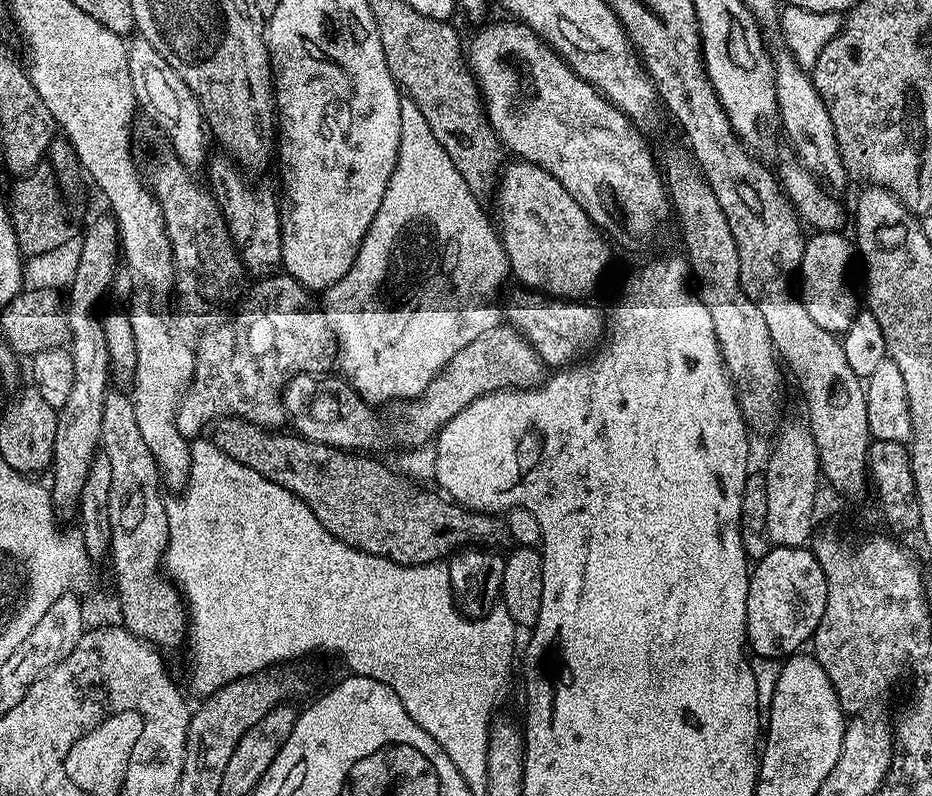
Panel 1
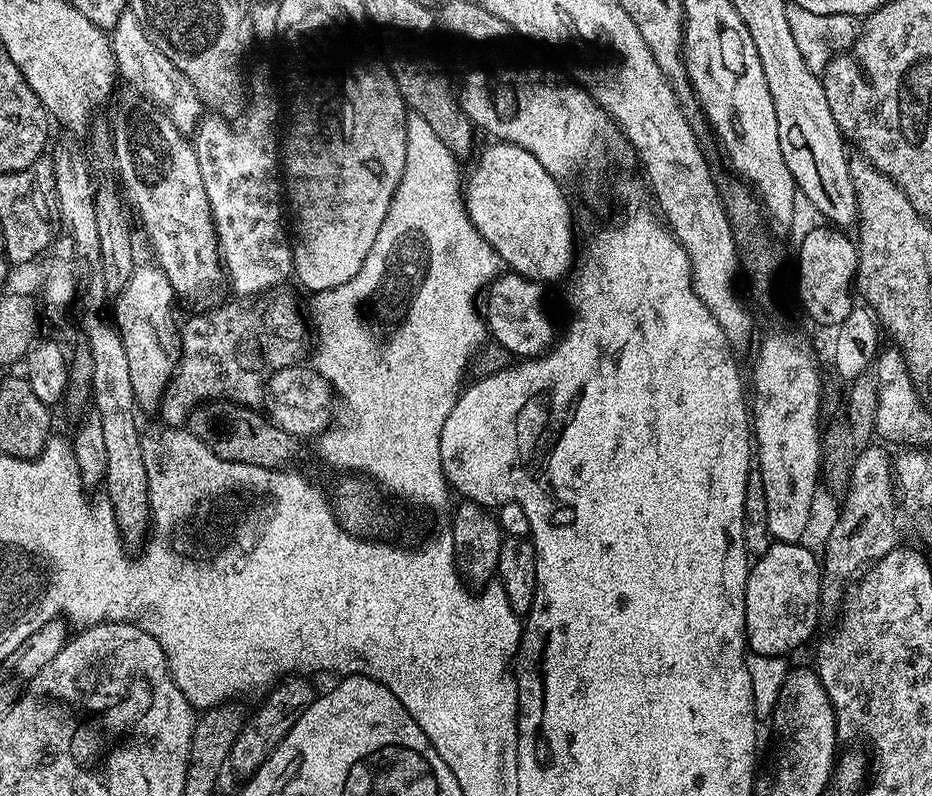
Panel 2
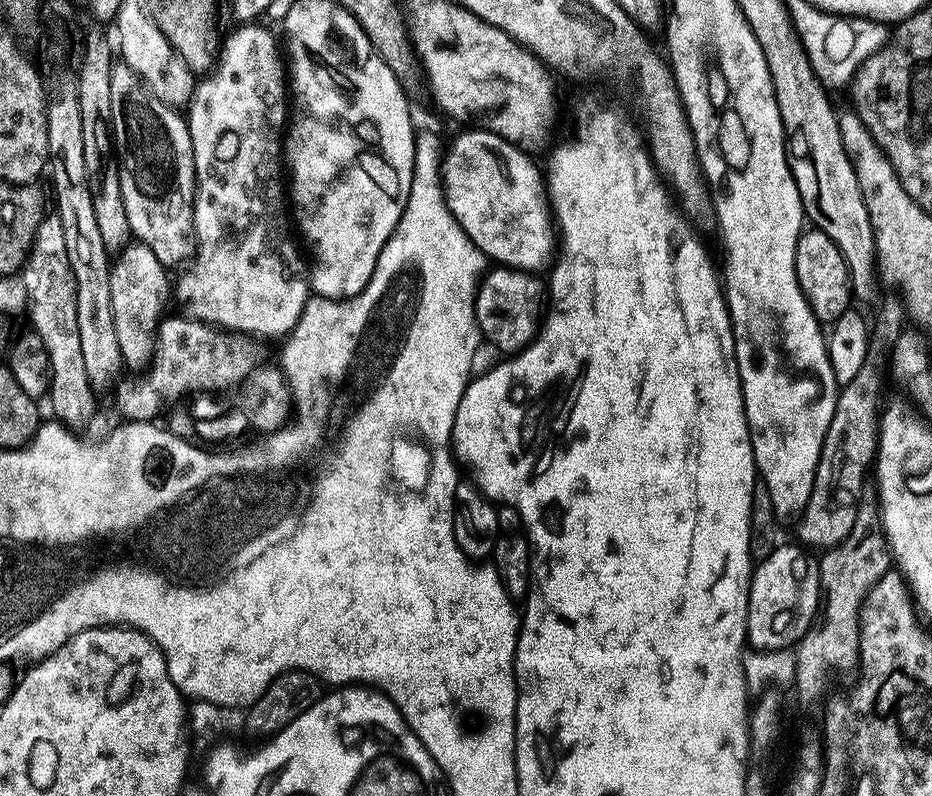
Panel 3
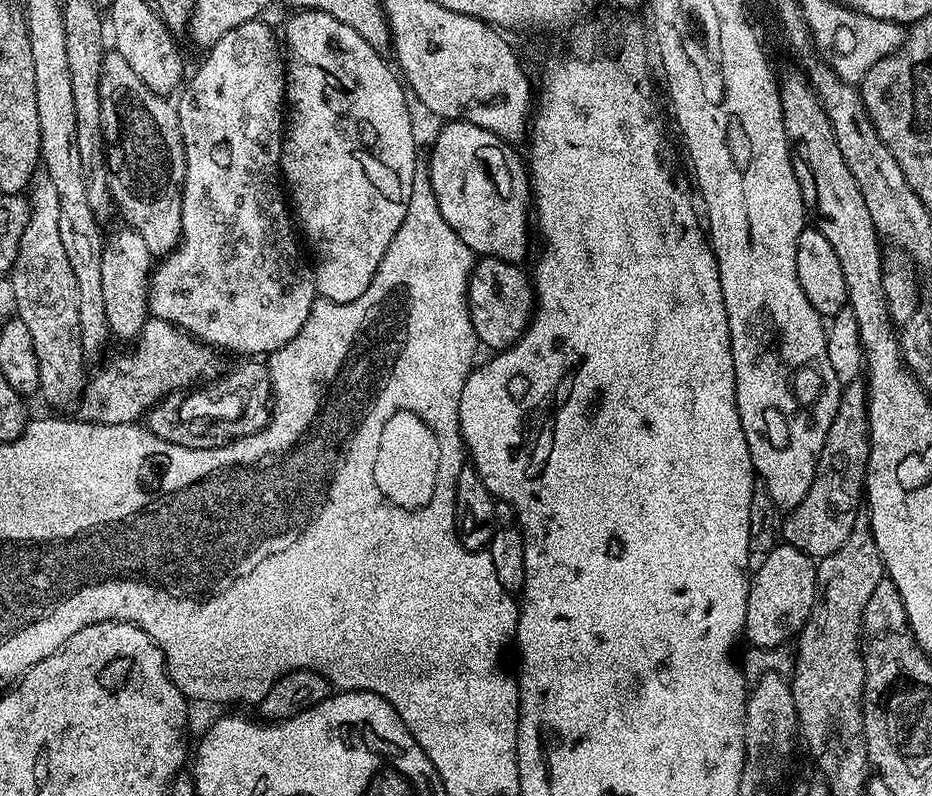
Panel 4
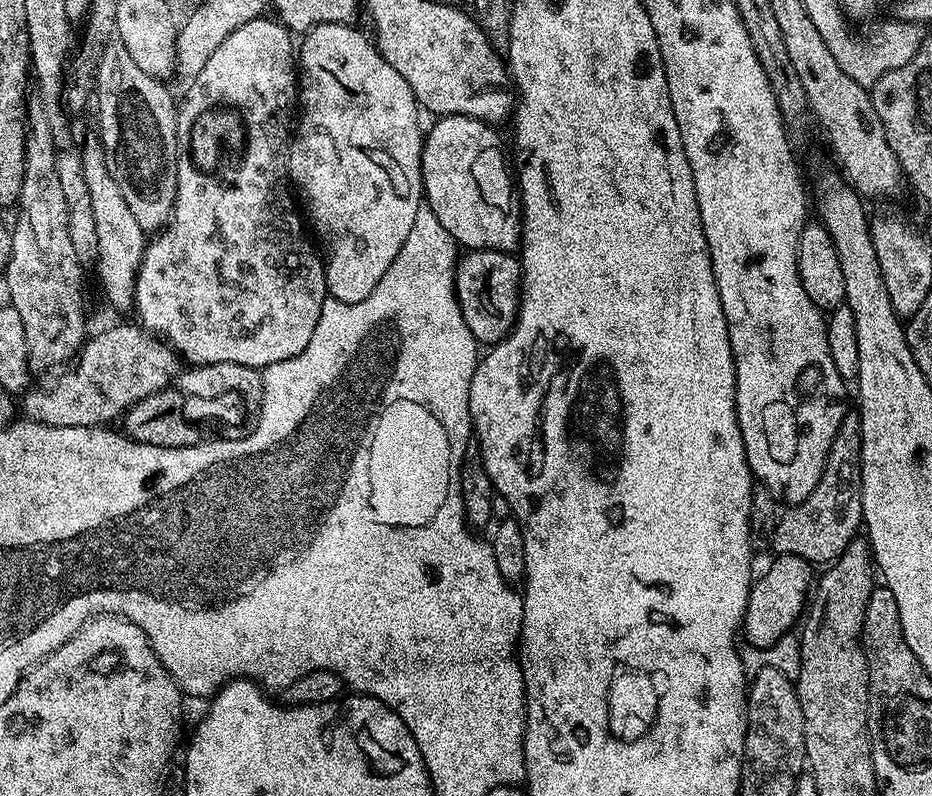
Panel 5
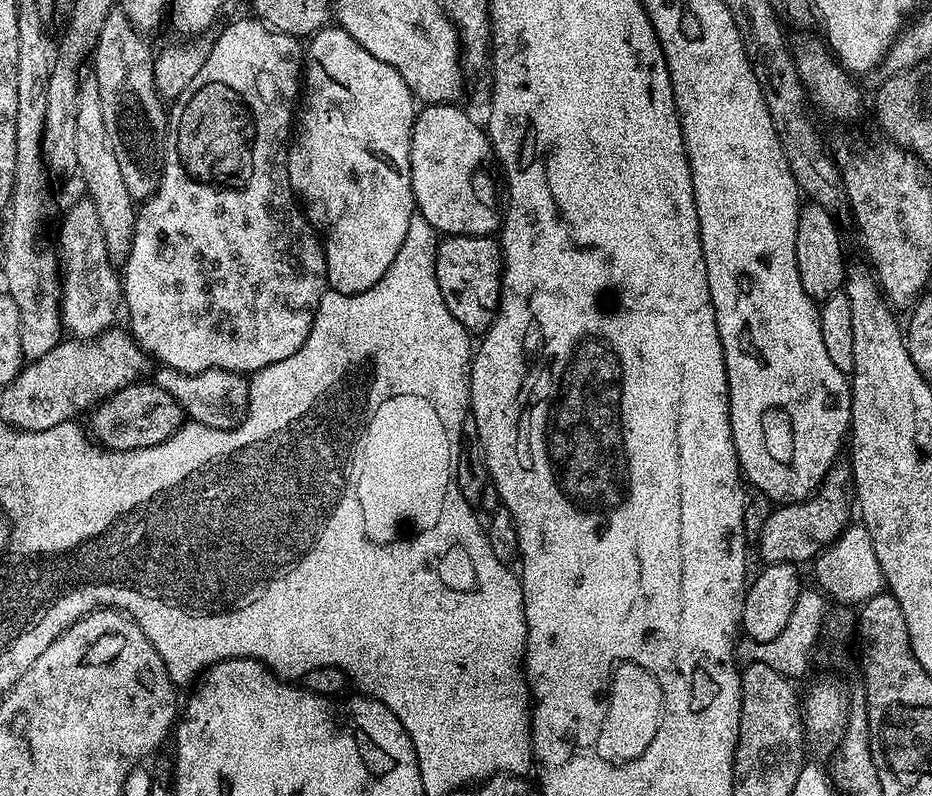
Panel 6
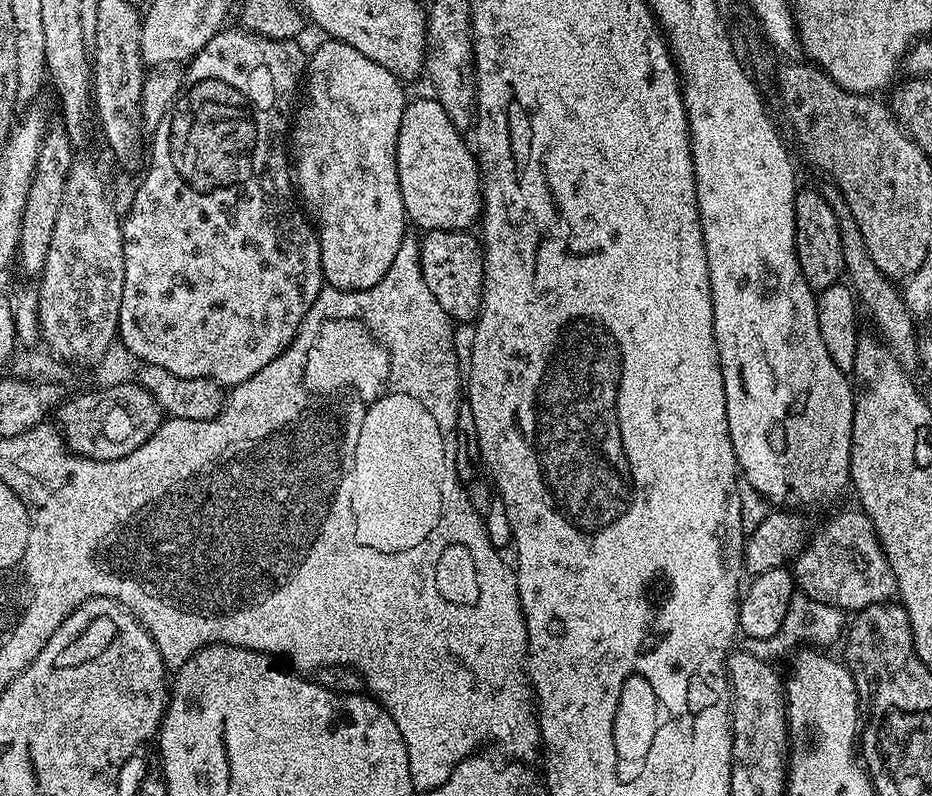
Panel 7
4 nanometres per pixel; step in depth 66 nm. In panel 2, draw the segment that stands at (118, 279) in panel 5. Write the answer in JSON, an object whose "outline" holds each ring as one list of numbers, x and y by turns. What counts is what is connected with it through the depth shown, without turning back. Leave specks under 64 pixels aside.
{"outline":[[142,263,130,274,122,292,114,297,116,317,114,323,130,362,130,386,136,395,137,405,155,409,159,405,178,359,178,332,172,329,174,293,170,278,155,263]]}

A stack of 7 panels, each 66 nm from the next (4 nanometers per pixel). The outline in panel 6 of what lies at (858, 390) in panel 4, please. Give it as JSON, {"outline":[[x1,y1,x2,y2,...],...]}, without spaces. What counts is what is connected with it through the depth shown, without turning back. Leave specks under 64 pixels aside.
{"outline":[[837,462,826,474,819,488,799,504,790,504,783,509,784,516,773,514,766,518,762,534,758,537,760,556,765,565,794,564,815,561,824,549,829,548,848,527,854,516,854,485,852,483,852,465]]}

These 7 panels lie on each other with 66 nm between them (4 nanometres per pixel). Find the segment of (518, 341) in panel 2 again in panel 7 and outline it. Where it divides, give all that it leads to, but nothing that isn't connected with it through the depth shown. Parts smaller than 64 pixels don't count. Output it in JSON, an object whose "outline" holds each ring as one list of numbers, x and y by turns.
{"outline":[[434,230,420,240,422,278,426,278,426,286,430,286,430,294,434,294,438,306,456,322,475,321,484,300,484,245,472,234,468,230]]}

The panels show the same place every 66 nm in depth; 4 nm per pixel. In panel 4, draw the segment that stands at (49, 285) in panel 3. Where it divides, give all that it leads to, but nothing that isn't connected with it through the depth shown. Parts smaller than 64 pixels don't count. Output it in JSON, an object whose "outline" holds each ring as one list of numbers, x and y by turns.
{"outline":[[46,170,33,173,28,187,29,216,26,229,19,240,19,250,9,277,9,284,14,292,14,308,18,319,26,323,31,341,39,362,39,395,52,406,62,408,72,403,83,393,86,383,84,363,86,357,81,350,81,336,78,330,77,283,74,270,67,261,66,250,63,249,62,234,59,233,58,192,54,182]]}

